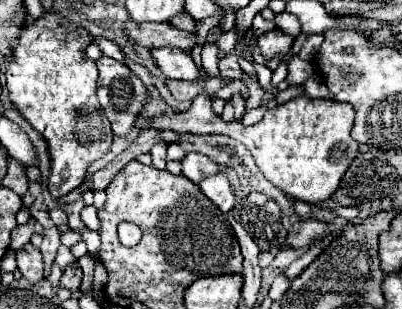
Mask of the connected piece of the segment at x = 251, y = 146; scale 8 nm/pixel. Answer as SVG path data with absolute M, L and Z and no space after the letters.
M201 94L195 98L195 102L191 104L191 108L187 112L165 110L165 114L157 116L149 126L155 130L173 130L173 132L191 132L191 134L227 134L247 146L247 150L253 154L259 170L271 184L275 184L279 190L283 190L289 198L317 204L317 202L331 198L331 192L335 192L335 188L339 188L339 180L343 178L343 172L349 168L351 160L357 154L359 144L351 138L353 124L355 124L355 112L353 112L351 104L337 102L337 100L323 100L323 98L307 98L305 94L293 98L277 108L269 108L265 112L265 116L261 118L261 122L257 122L253 126L243 126L241 122L225 124L221 120L221 116L213 114L209 96Z

